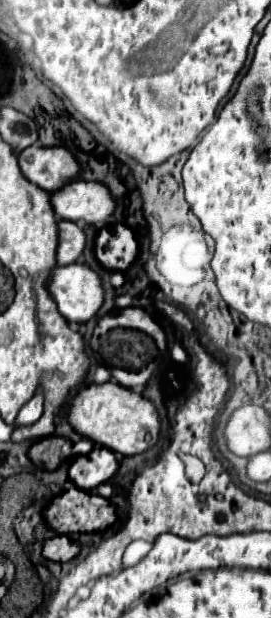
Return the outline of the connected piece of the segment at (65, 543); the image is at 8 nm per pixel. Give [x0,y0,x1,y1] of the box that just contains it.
[43,535,79,563]

